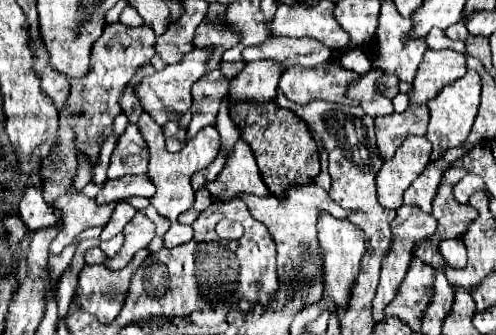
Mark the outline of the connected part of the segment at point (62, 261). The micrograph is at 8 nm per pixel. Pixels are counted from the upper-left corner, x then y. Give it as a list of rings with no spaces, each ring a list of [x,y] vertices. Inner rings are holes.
[[[71,244],[69,248],[65,248],[65,252],[61,252],[59,256],[51,256],[49,258],[49,270],[51,270],[51,278],[53,280],[59,280],[59,276],[69,268],[71,260],[73,260],[73,252],[75,252],[75,246]]]

